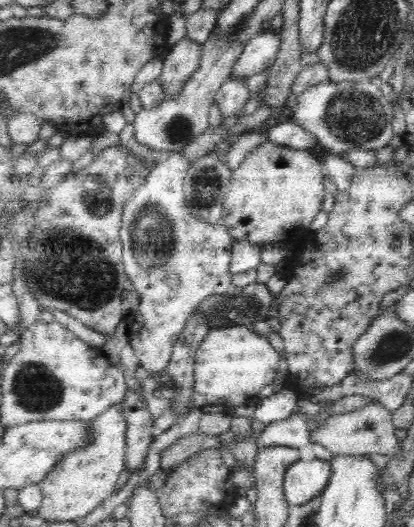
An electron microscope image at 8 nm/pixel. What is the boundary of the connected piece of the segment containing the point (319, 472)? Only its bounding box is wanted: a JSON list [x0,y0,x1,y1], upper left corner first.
[284,460,332,506]

